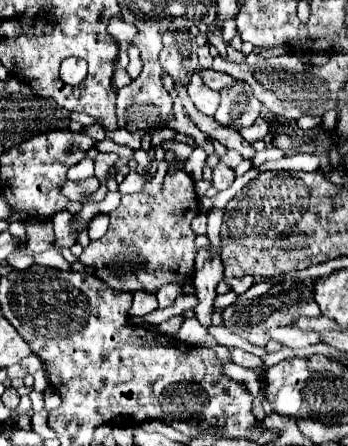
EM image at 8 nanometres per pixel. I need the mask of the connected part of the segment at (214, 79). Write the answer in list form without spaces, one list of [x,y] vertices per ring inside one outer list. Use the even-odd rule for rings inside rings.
[[[203,70],[203,82],[211,88],[211,90],[223,90],[235,84],[235,80],[225,74],[225,72],[215,72],[215,70]]]

